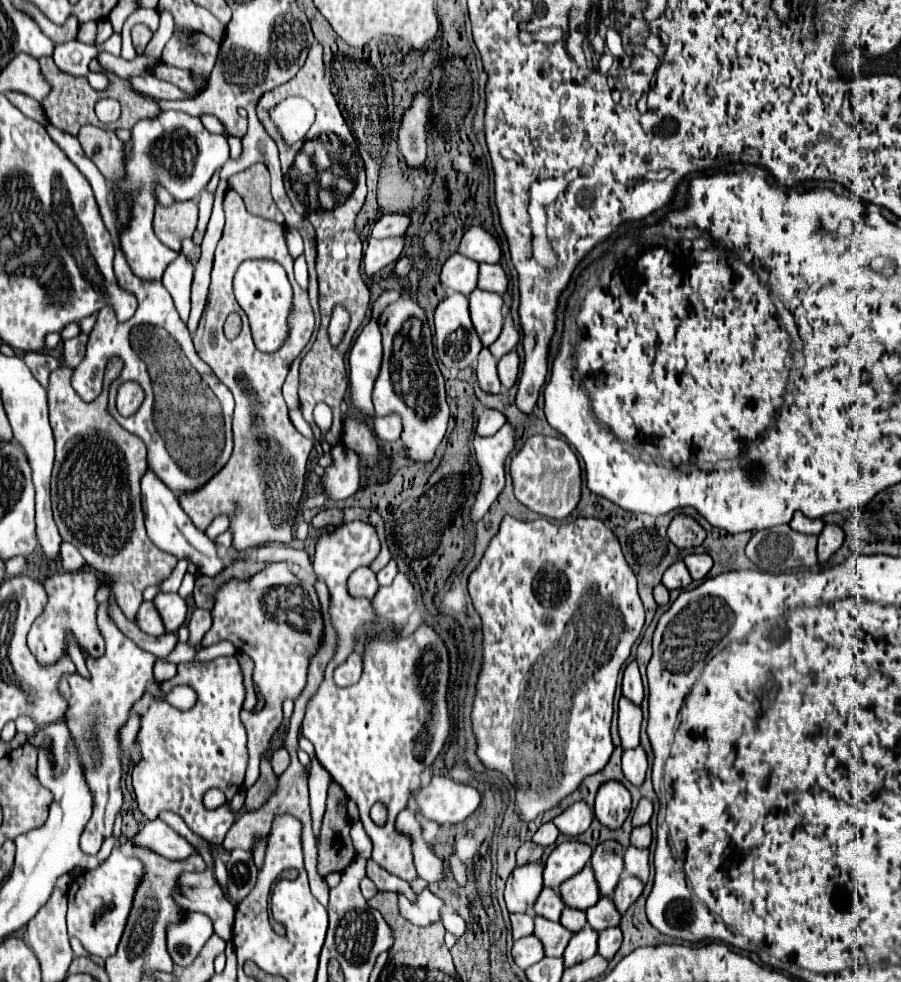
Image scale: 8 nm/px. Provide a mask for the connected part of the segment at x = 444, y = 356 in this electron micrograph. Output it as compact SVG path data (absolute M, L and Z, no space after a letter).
M448 294L434 310L434 338L436 338L436 350L438 358L446 368L466 368L470 366L476 358L478 352L482 350L482 344L476 336L476 330L470 322L470 312L468 312L468 298L462 294Z

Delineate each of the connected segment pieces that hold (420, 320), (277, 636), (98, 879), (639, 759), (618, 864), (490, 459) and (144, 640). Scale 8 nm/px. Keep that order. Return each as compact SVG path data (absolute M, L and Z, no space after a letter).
M402 296L398 302L386 306L378 326L384 340L384 360L372 392L376 416L398 414L402 420L400 440L404 456L412 462L430 462L446 434L450 410L424 310L410 296Z
M286 562L270 564L262 572L238 580L230 578L216 592L212 614L212 628L202 638L202 648L230 640L240 652L254 660L252 680L256 690L264 696L266 706L260 712L242 712L242 724L248 732L248 768L244 788L250 788L260 775L262 756L270 750L272 732L282 724L282 702L286 698L296 698L306 684L306 670L310 656L318 648L322 636L322 618L316 590L310 582L298 580L286 566Z
M118 846L112 854L94 870L86 870L80 874L70 886L70 900L68 900L68 934L76 936L82 946L100 958L108 958L116 952L120 936L124 932L124 924L128 912L132 908L134 890L140 884L144 874L144 866L138 858L126 856Z
M642 746L634 750L626 750L622 754L622 772L626 780L632 782L634 786L640 786L644 782L646 768L648 768L648 760L646 760L646 752Z
M614 840L598 844L598 848L592 854L592 870L594 878L600 890L600 896L610 896L622 876L624 864L622 864L622 846Z
M510 424L502 426L496 434L480 438L474 436L472 448L476 456L476 464L480 468L480 486L476 490L476 500L470 508L470 520L478 522L498 494L504 488L504 460L514 450L516 434Z
M110 594L110 600L108 600L108 612L110 612L110 618L118 624L118 628L130 640L134 640L142 650L146 650L146 652L150 652L150 654L154 654L158 658L166 658L172 652L172 648L178 644L178 636L176 634L170 634L170 632L162 634L160 638L146 636L140 628L136 628L136 624L132 620L126 620L126 616L118 608L118 604L116 604L116 600L114 600L112 594Z

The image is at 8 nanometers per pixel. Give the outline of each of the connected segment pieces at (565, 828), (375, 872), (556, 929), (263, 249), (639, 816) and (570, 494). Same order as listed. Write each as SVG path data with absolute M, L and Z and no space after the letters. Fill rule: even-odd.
M576 802L576 804L568 806L560 816L556 816L554 824L556 824L556 828L562 834L566 834L566 836L578 836L578 834L584 834L588 830L592 818L594 818L594 814L588 808L588 804Z
M373 860L367 863L366 876L372 880L378 890L392 890L392 892L402 892L406 894L408 898L416 900L416 894L412 892L412 888L408 886L406 880L386 872L382 866L376 864Z
M536 916L534 918L534 936L538 936L538 940L542 940L544 956L560 958L564 954L568 940L572 938L572 932L562 928L560 922L550 922L550 920Z
M232 188L226 192L224 212L226 226L214 254L206 312L194 336L194 348L198 356L212 368L212 372L222 380L222 384L228 386L236 400L232 418L234 450L226 466L216 476L212 476L202 488L198 488L198 492L180 492L178 502L200 530L206 530L218 514L228 514L232 518L230 528L234 532L234 548L246 550L270 542L286 544L294 538L292 528L294 518L300 510L300 500L304 496L306 462L314 446L292 426L286 402L282 398L282 384L292 360L310 340L310 334L314 330L314 314L306 290L300 290L294 280L294 260L288 254L284 242L284 228L276 222L252 216L238 192L234 192ZM250 258L270 258L278 262L286 270L292 284L293 307L288 317L290 332L286 344L282 344L282 350L278 352L258 352L246 314L236 304L232 292L234 272L244 260ZM232 312L238 312L242 316L242 332L234 340L228 340L222 332L222 326Z
M642 798L634 816L632 816L632 826L644 826L652 818L652 802L648 798Z
M530 436L510 460L514 496L532 512L552 520L566 518L578 504L578 458L567 442L558 437Z

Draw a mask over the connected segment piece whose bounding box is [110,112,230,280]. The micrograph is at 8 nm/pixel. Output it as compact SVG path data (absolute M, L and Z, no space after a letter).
M160 112L154 118L138 120L130 130L132 138L124 142L126 150L126 174L112 186L112 198L118 202L122 194L132 198L130 220L120 228L120 250L134 270L136 276L144 280L160 280L164 268L178 256L178 252L166 248L152 230L154 208L158 204L156 186L164 186L174 200L192 200L196 198L212 174L222 168L222 164L230 158L226 136L212 134L204 128L200 118L182 114L182 112Z

